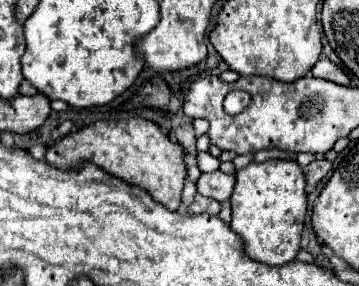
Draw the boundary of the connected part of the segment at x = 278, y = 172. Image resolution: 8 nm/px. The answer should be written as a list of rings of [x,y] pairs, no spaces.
[[[295,160],[251,162],[235,172],[235,188],[231,194],[231,230],[245,242],[245,252],[257,262],[283,266],[295,260],[301,250],[301,232],[307,214],[305,176]]]

